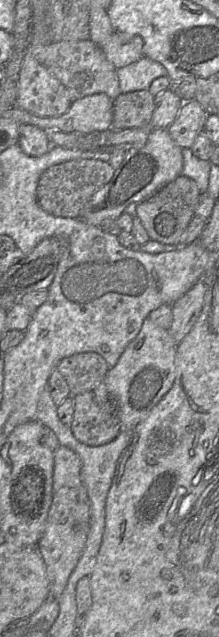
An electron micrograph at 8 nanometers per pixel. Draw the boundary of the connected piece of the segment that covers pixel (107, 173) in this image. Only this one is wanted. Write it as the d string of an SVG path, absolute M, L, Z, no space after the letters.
M79 159L53 165L38 181L37 202L48 214L63 218L78 218L93 194L107 184L114 175L109 163L97 159Z

